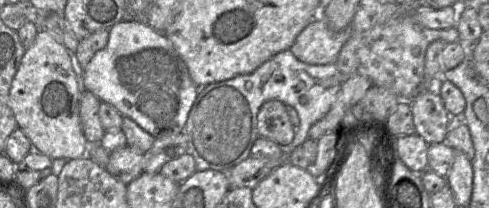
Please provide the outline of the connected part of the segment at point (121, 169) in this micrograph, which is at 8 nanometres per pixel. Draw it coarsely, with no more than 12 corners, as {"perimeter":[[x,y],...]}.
{"perimeter":[[127,145],[105,169],[128,185],[143,173],[143,154]]}

